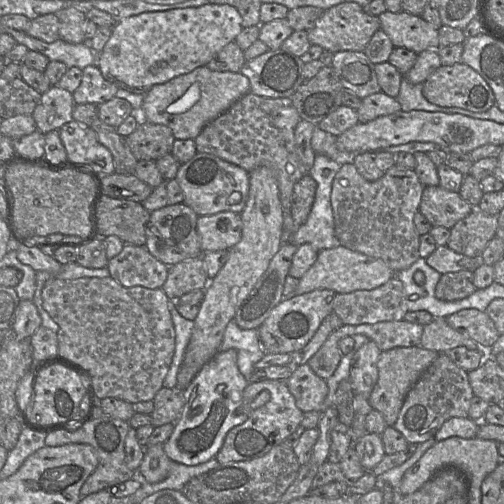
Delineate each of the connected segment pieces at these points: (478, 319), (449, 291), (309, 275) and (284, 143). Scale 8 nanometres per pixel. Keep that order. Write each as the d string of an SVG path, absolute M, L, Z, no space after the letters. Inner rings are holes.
M462 309L446 318L448 325L484 347L492 347L500 334L489 315L478 309Z
M461 270L442 274L435 295L440 300L451 302L464 299L476 290L473 271Z
M341 245L318 252L315 263L299 279L294 295L305 294L319 289L329 289L335 293L373 290L385 284L394 276L395 272L383 260L350 250Z
M247 93L228 110L209 122L194 140L198 152L213 154L248 172L263 166L270 168L278 181L280 201L285 215L291 209L295 183L309 174L296 151L295 128L300 121L301 118L290 98L268 98Z

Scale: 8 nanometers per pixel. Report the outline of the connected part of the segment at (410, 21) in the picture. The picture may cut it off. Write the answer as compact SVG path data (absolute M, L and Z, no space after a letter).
M386 10L377 18L380 29L389 37L394 47L406 48L416 54L440 47L438 30L420 16Z

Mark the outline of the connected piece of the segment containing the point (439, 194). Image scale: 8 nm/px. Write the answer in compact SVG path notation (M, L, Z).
M425 186L423 189L419 212L432 226L451 229L458 221L467 217L473 208L458 192L441 186Z

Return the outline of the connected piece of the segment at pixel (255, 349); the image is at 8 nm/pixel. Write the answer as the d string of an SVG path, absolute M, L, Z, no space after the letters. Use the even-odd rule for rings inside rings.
M235 319L231 320L225 330L220 347L221 351L235 349L237 351L237 365L242 375L250 380L256 370L255 365L266 354L259 340L258 329L242 329Z

